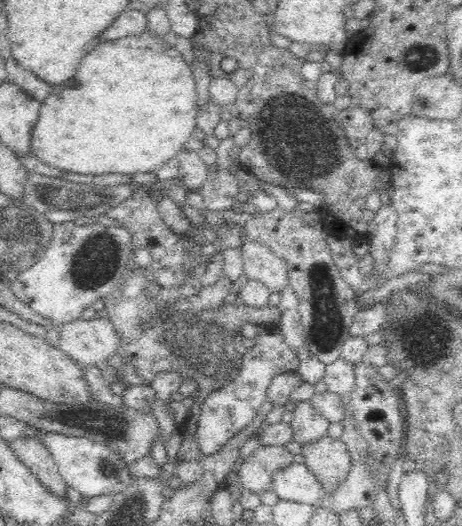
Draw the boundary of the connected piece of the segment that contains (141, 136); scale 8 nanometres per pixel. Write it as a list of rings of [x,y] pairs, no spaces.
[[[147,29],[139,36],[129,36],[121,40],[103,41],[95,50],[91,50],[88,56],[81,60],[77,73],[67,81],[65,86],[52,88],[46,100],[41,103],[38,119],[31,131],[30,152],[39,161],[53,166],[63,173],[71,173],[83,176],[105,176],[111,175],[133,175],[133,174],[155,174],[164,163],[176,159],[178,152],[185,148],[187,142],[193,138],[193,128],[198,120],[199,105],[197,105],[197,90],[194,82],[193,68],[183,59],[182,54],[170,46],[166,38],[157,38]]]

